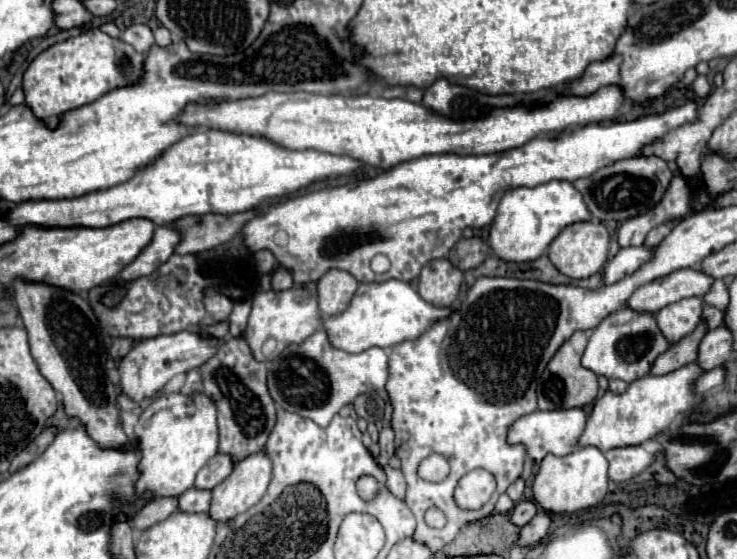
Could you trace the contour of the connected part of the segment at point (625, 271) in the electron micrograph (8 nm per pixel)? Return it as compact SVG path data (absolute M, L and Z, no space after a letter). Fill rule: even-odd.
M621 248L603 268L603 284L615 284L651 260L655 248Z

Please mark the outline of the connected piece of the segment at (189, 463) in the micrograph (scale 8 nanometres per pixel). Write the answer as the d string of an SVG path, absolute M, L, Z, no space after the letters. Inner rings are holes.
M181 392L163 394L139 416L133 434L141 450L137 494L141 496L145 490L151 490L157 496L181 496L193 486L197 472L207 460L219 452L217 408L209 396L199 392L191 396Z

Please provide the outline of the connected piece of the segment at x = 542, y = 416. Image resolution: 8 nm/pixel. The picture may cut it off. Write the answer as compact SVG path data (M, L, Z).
M569 408L569 410L551 410L551 412L531 412L527 416L521 416L509 430L509 442L519 444L523 442L527 446L529 458L535 462L541 462L547 454L555 456L567 456L577 448L579 436L583 434L585 422L589 414L583 408Z

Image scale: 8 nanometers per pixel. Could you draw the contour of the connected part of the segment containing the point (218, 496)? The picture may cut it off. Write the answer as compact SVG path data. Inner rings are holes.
M265 450L255 452L255 454L239 460L235 464L233 472L219 486L213 488L213 502L211 502L209 514L217 522L227 522L227 520L235 518L237 514L245 512L251 506L255 506L263 498L263 494L267 492L269 482L271 482L271 458L265 454Z

